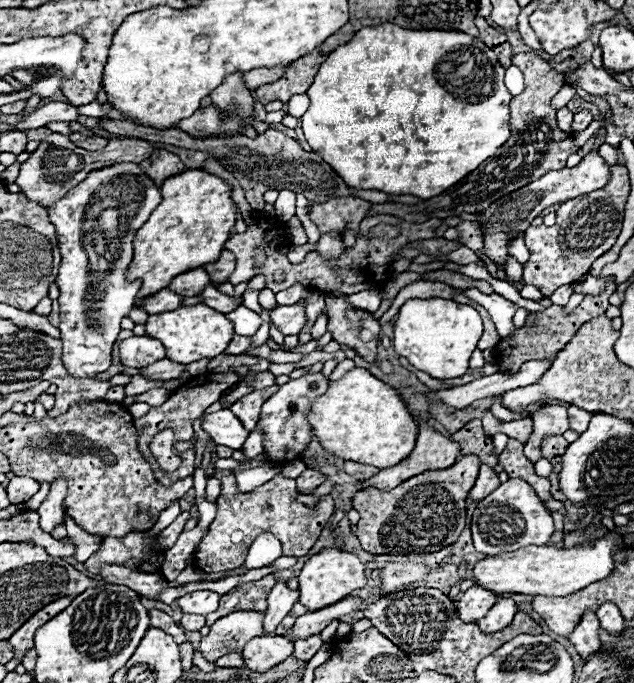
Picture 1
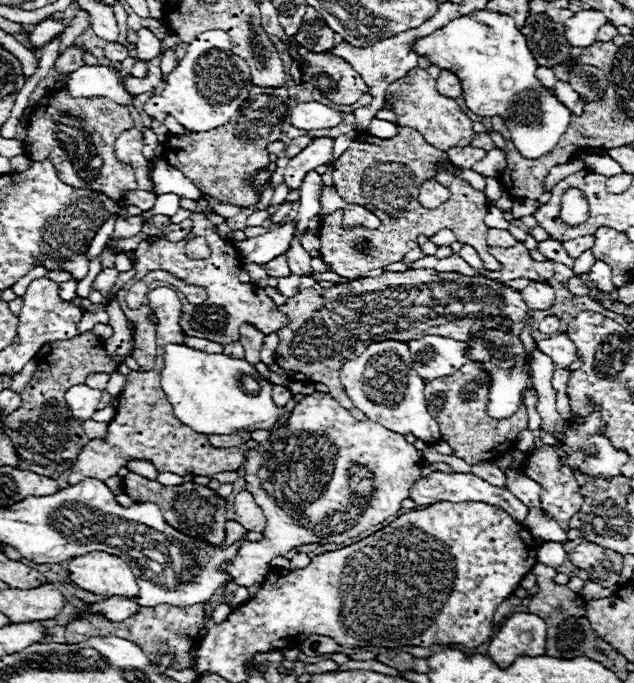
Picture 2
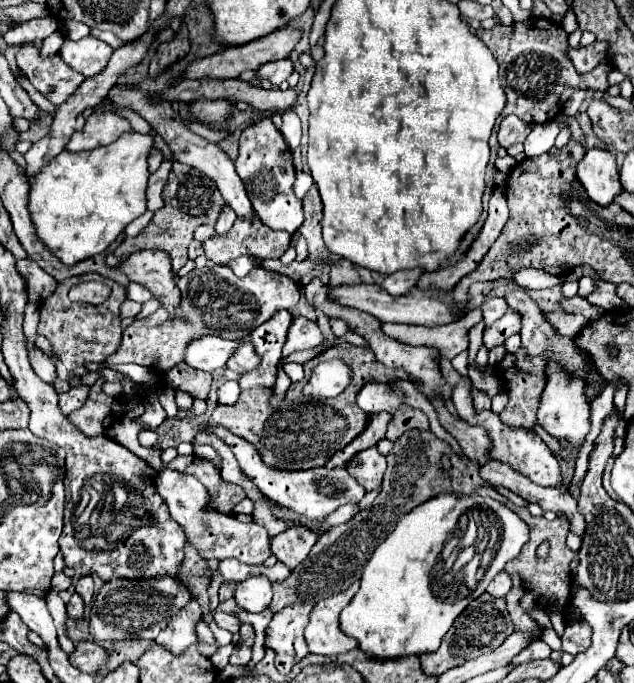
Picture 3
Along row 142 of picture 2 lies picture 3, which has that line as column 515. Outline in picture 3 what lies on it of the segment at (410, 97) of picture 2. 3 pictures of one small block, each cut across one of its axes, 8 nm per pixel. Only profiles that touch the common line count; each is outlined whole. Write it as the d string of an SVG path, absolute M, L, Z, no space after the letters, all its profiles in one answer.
M467 378L462 380L462 382L458 382L456 388L454 388L454 392L452 392L452 402L454 402L454 406L456 406L458 418L462 418L462 420L468 422L468 424L480 424L480 426L484 426L484 428L488 430L488 434L490 434L490 438L492 438L492 444L494 444L490 456L492 456L494 460L500 460L500 462L510 464L516 472L526 474L526 476L528 476L534 484L538 484L538 486L548 486L548 488L558 488L558 486L562 486L562 484L564 484L564 476L562 476L562 472L560 472L560 464L558 464L558 460L554 458L552 450L542 442L542 438L540 438L538 434L530 432L530 430L510 428L510 426L502 424L500 416L494 414L494 412L490 412L490 410L476 412L474 406L472 406L472 400L470 400L469 393L471 387L472 384Z

